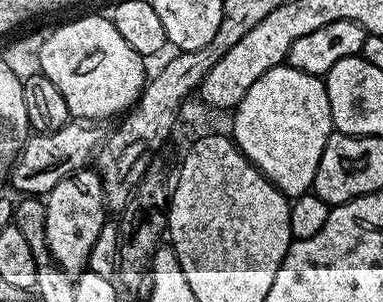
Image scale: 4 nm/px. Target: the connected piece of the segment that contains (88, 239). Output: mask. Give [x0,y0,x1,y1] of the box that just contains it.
[46,168,107,276]

